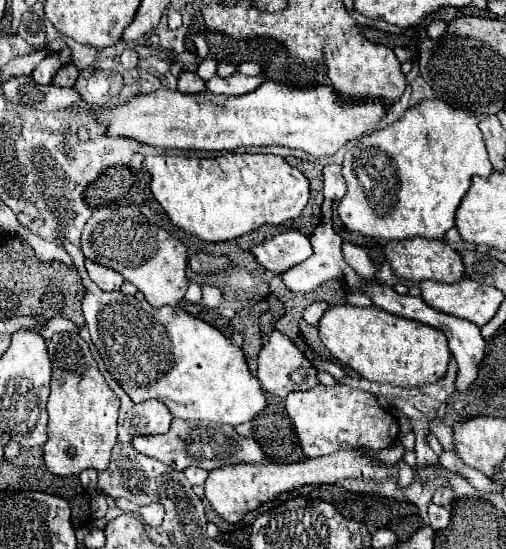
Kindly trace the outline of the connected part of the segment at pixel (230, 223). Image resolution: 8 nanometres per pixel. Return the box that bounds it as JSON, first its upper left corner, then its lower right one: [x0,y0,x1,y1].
[144,153,308,241]

